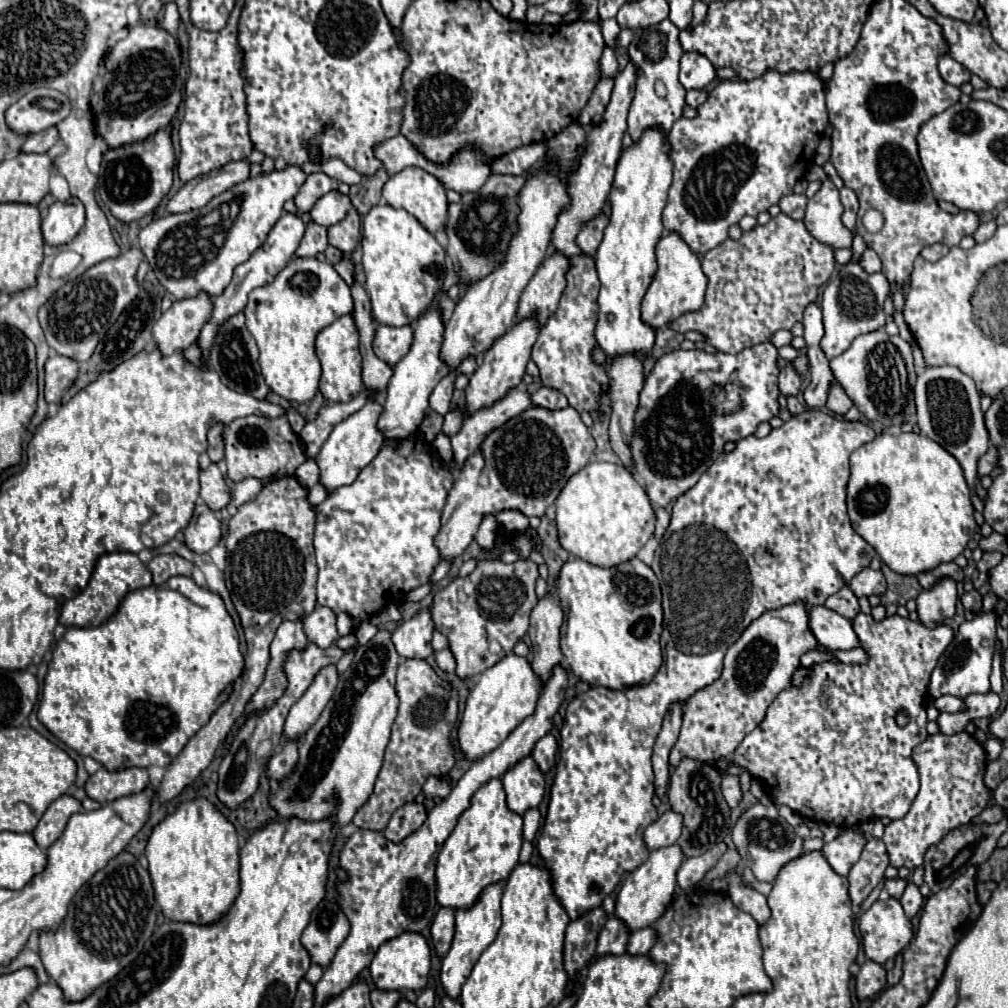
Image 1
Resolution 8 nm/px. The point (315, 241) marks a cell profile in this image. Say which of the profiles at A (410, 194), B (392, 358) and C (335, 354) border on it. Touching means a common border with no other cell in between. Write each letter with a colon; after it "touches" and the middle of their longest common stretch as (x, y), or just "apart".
A: apart
B: apart
C: apart

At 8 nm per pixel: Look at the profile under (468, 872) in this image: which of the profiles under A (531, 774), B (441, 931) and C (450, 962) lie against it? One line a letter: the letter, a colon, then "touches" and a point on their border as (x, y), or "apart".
A: touches (506, 799)
B: touches (448, 906)
C: touches (480, 894)

